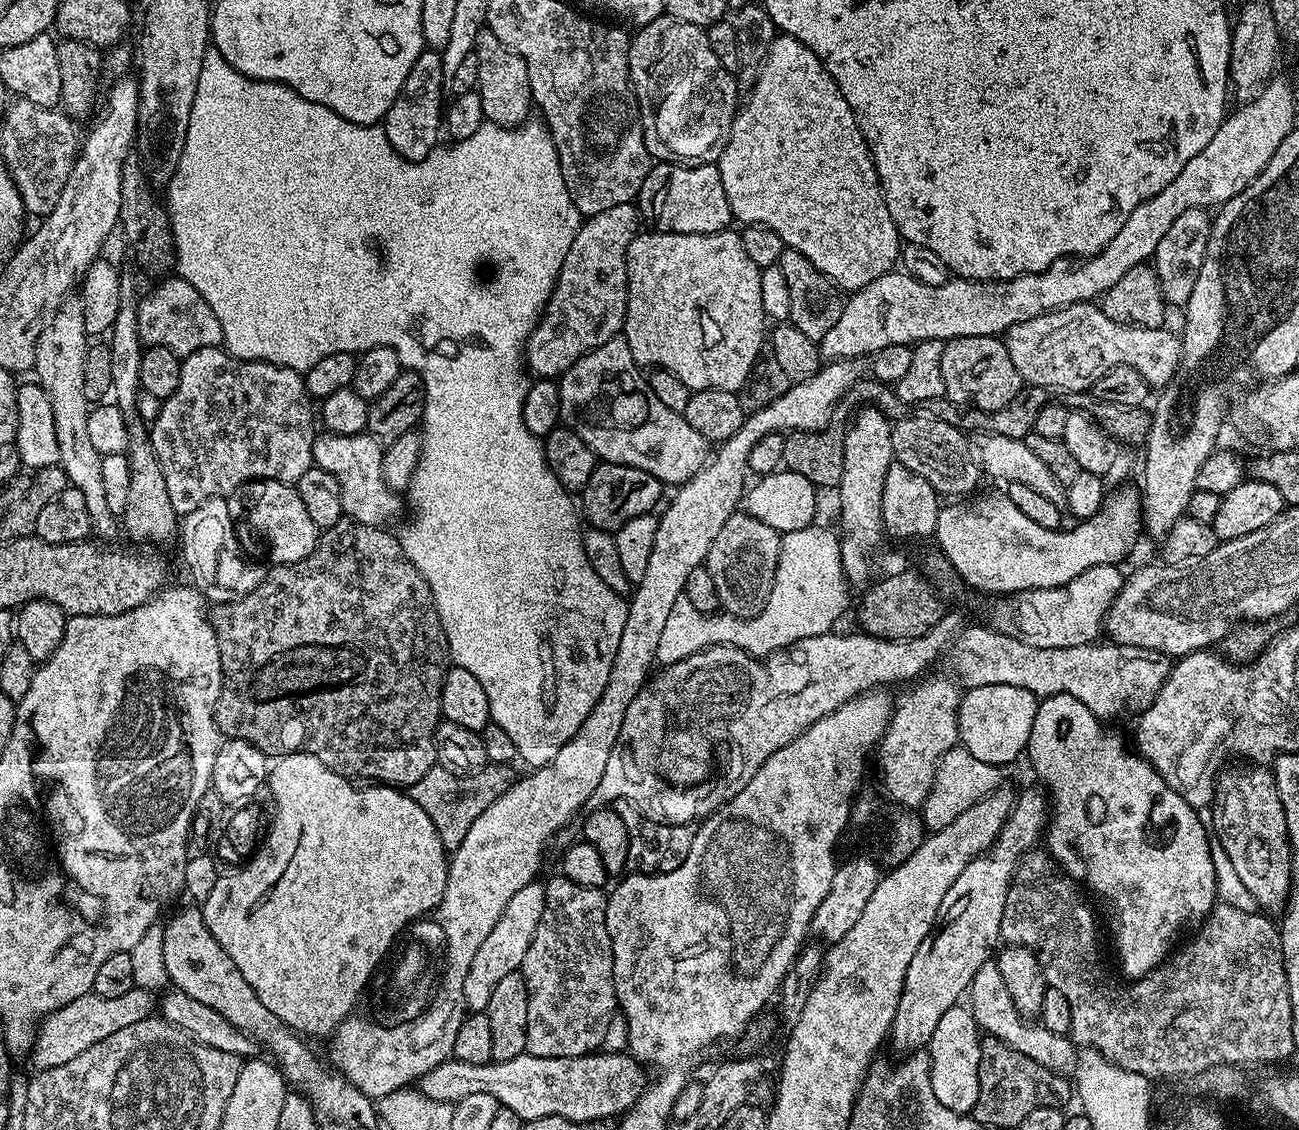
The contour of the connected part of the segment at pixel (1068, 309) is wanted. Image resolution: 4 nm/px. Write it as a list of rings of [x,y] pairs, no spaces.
[[[1085,302],[1055,308],[1052,312],[1044,312],[1038,318],[1018,322],[1008,329],[1003,341],[1008,348],[1010,360],[1014,362],[1025,385],[1033,388],[1057,388],[1061,394],[1088,392],[1095,389],[1098,378],[1102,378],[1106,370],[1114,370],[1114,366],[1134,366],[1153,389],[1160,390],[1173,383],[1180,371],[1182,340],[1177,333],[1175,336],[1170,328],[1138,328],[1135,324],[1123,324],[1106,315],[1103,307]]]

